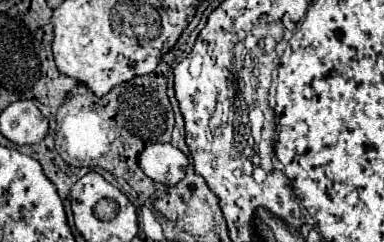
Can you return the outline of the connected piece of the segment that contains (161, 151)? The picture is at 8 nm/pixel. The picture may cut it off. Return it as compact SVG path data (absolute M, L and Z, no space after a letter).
M154 143L140 153L138 165L152 181L176 185L186 175L188 157L172 143Z

